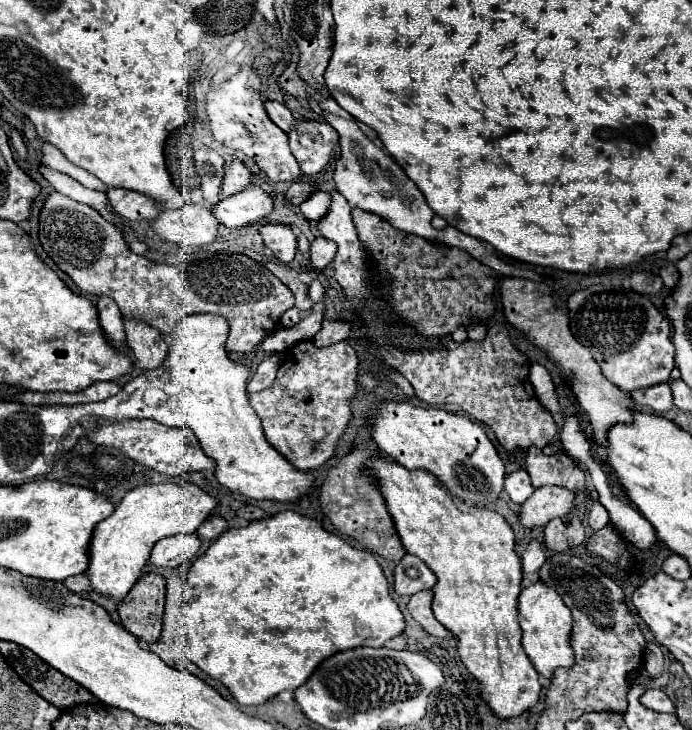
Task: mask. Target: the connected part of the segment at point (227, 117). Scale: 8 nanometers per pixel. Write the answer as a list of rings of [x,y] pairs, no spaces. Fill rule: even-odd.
[[[242,67],[216,91],[208,91],[206,109],[216,141],[230,149],[240,149],[260,167],[262,173],[266,173],[270,181],[294,181],[300,177],[300,167],[288,147],[288,135],[266,117],[260,99],[260,77],[252,71],[252,67]]]

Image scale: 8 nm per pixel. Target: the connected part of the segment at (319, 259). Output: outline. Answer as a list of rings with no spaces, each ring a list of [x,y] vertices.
[[[316,237],[310,243],[310,263],[314,269],[324,269],[336,255],[336,245],[334,241],[326,237]]]

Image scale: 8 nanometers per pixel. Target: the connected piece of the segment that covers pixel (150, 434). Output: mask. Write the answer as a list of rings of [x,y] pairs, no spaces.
[[[134,419],[134,421],[122,421],[122,423],[102,421],[100,429],[96,433],[90,433],[88,439],[96,445],[114,447],[120,453],[124,453],[126,457],[130,457],[134,463],[140,463],[148,469],[154,469],[154,471],[170,475],[170,477],[176,477],[186,471],[206,471],[206,469],[212,469],[212,465],[214,465],[214,461],[210,461],[204,455],[192,429],[166,427],[166,425],[160,425],[150,419]]]

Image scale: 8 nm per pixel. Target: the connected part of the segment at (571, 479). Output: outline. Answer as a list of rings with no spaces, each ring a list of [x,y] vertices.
[[[534,447],[526,451],[526,471],[532,479],[534,487],[542,485],[560,485],[568,487],[570,491],[586,489],[586,475],[584,471],[566,455],[544,455],[542,449]]]

